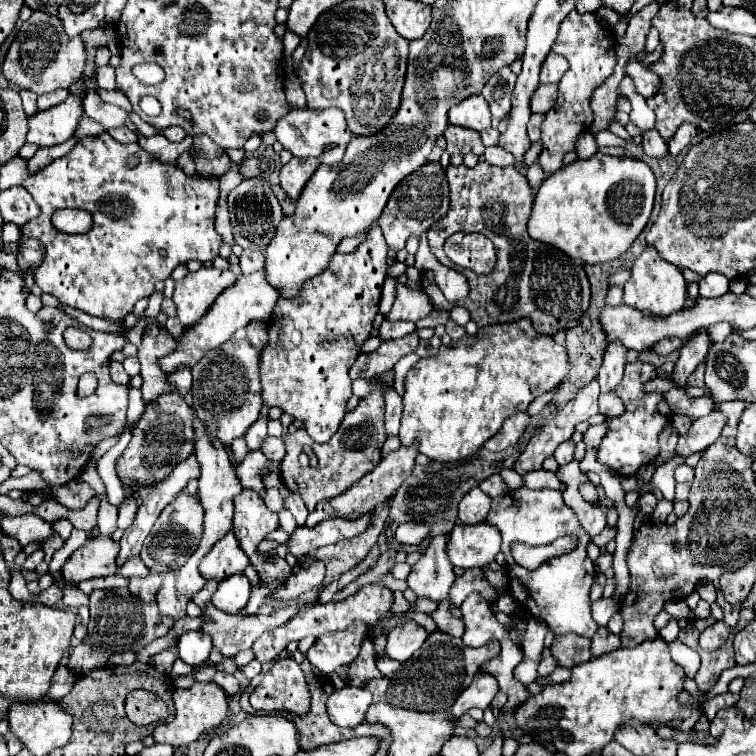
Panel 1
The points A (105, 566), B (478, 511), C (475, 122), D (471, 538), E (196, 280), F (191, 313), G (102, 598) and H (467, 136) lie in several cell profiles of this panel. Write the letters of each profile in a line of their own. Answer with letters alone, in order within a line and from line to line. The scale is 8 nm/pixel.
A
B
C
D
E F
G
H

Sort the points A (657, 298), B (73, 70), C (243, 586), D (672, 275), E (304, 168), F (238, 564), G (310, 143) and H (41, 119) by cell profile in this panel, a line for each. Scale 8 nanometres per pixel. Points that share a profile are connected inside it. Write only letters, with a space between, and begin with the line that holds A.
A D
B
C
E
F
G
H

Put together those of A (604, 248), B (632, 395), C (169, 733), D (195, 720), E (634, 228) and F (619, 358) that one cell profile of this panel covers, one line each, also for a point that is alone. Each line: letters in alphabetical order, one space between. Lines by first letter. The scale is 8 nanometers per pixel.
A E
B
C D
F

